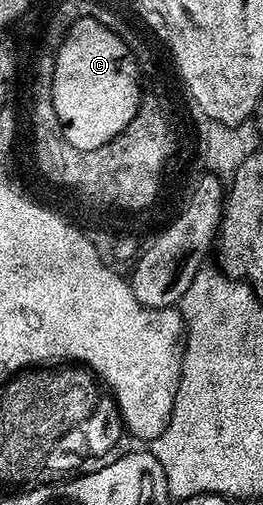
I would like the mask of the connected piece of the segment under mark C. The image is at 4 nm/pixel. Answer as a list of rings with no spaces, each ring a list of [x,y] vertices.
[[[81,19],[69,28],[64,43],[56,55],[55,75],[52,77],[53,105],[59,118],[61,133],[81,151],[95,150],[107,142],[113,141],[133,121],[138,111],[141,96],[141,80],[138,65],[123,43],[123,37],[114,30],[106,28],[97,20]]]

